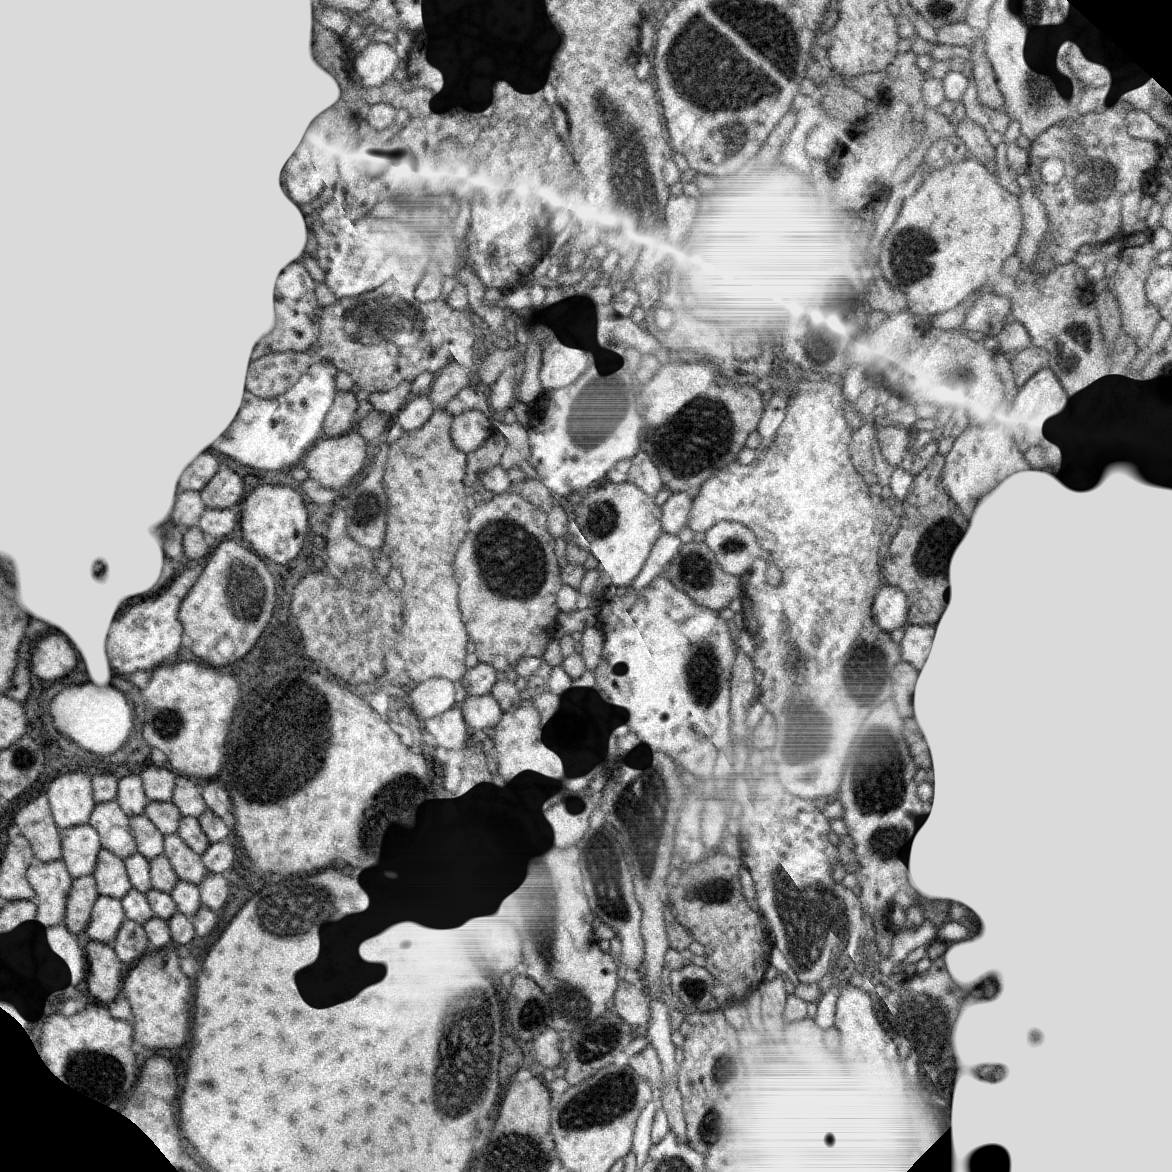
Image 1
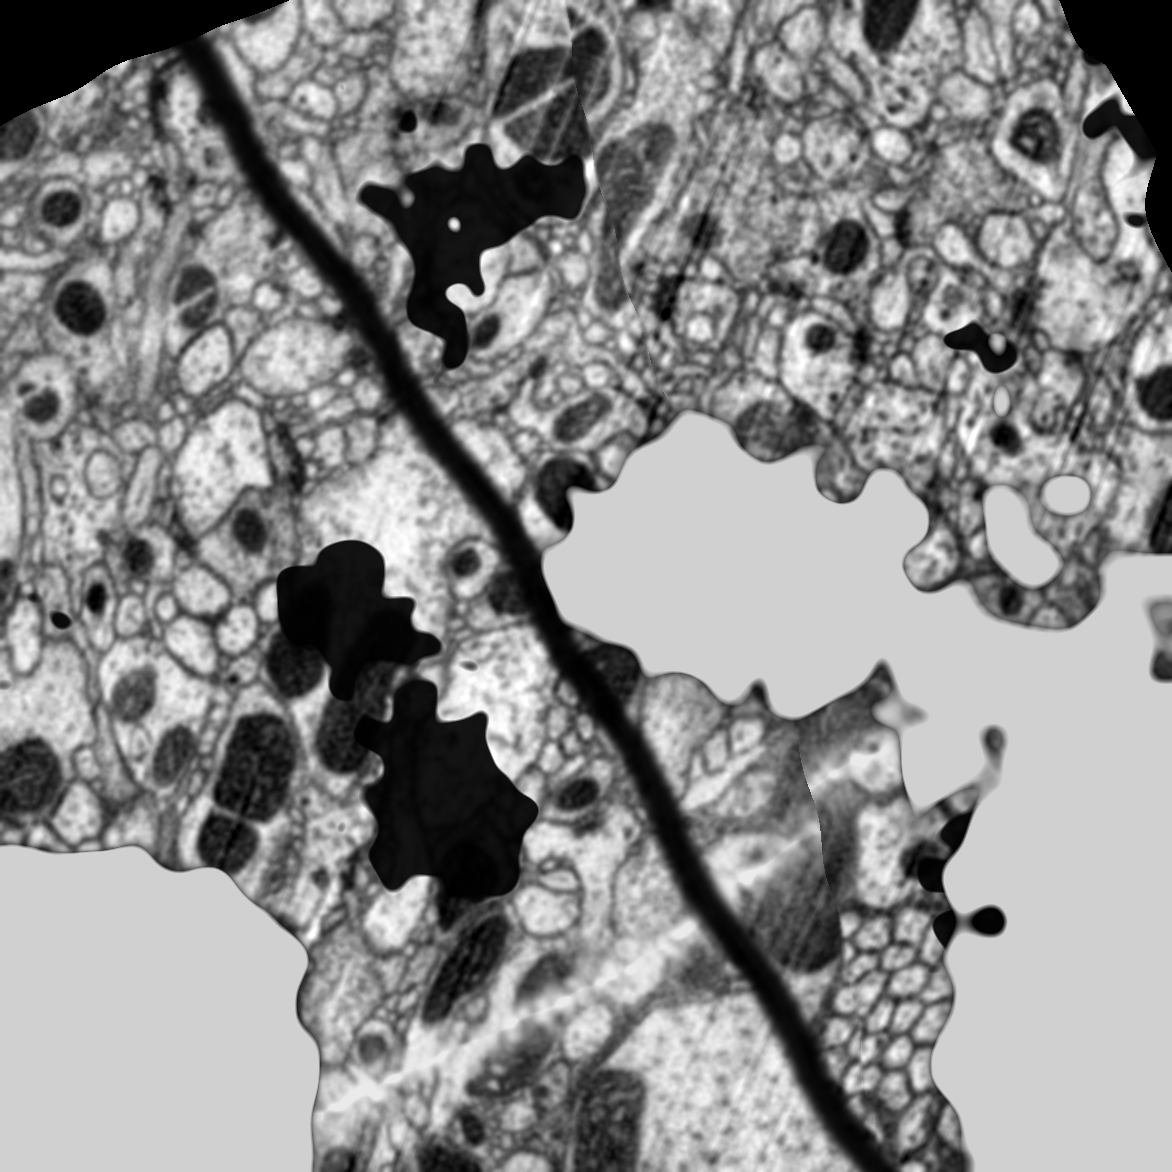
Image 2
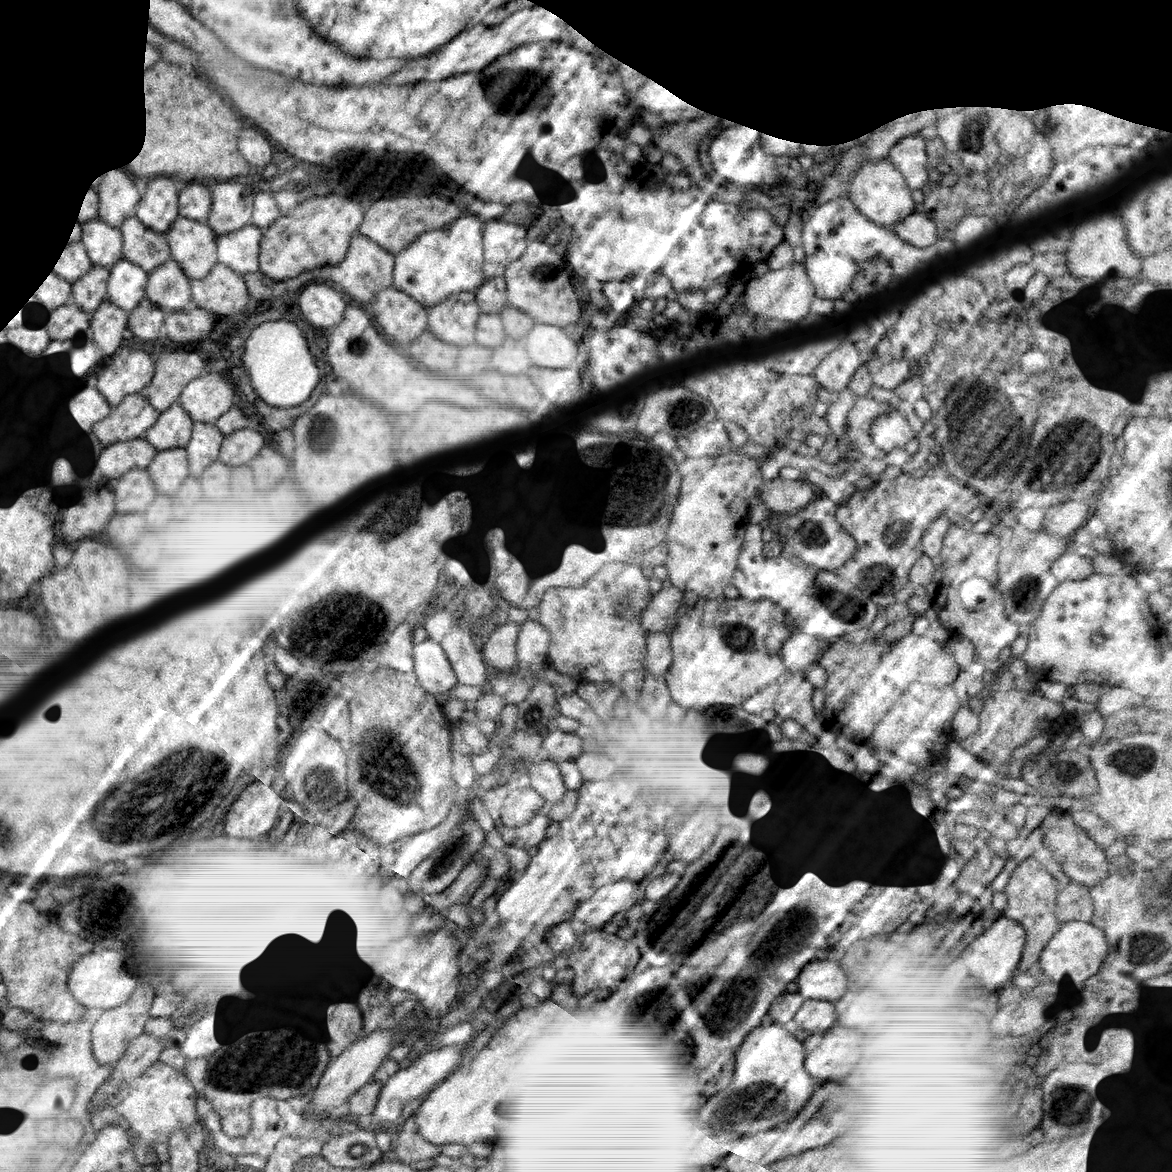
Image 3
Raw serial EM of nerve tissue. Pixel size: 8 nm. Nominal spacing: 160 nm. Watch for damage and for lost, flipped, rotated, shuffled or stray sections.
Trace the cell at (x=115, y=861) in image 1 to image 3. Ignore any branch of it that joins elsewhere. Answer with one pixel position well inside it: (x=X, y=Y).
(x=168, y=469)

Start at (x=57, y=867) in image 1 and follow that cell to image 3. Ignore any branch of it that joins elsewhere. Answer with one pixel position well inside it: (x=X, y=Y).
(x=135, y=415)

